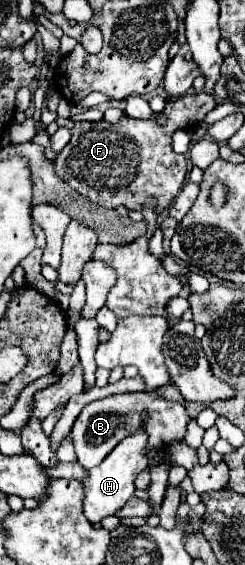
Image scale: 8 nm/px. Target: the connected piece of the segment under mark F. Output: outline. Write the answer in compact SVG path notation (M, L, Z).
M207 92L185 94L167 102L167 124L159 126L155 120L133 120L123 116L121 122L75 122L73 138L57 154L55 170L83 196L105 208L127 206L129 210L143 210L147 198L155 198L157 216L171 206L186 181L187 160L183 154L171 150L171 136L175 130L193 130L215 108L215 98Z

